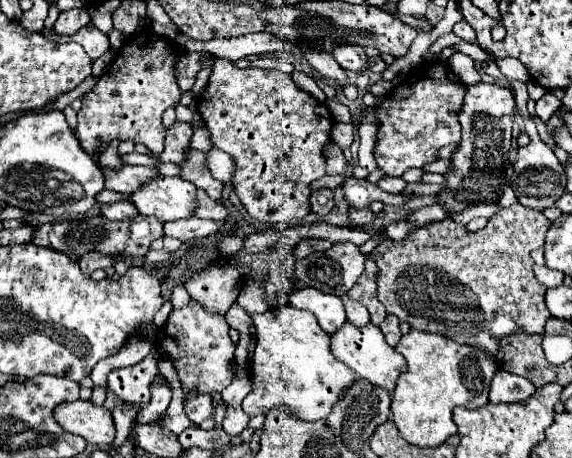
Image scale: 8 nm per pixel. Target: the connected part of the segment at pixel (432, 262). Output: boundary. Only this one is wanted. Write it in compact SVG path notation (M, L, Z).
M515 202L513 206L507 206L507 208L501 208L499 212L495 212L487 226L477 230L477 232L469 232L463 224L457 224L453 218L445 218L441 222L433 222L433 224L427 224L423 228L417 228L415 232L411 232L405 240L401 242L393 242L393 240L383 240L377 248L373 248L373 252L369 254L369 258L377 264L379 268L379 276L377 276L377 298L379 302L385 306L385 310L389 314L395 314L401 322L407 322L409 326L417 328L417 330L425 330L425 332L439 332L439 334L445 334L457 342L465 342L465 344L471 344L471 346L481 346L485 348L491 356L497 354L497 338L503 338L503 336L509 336L509 334L515 334L515 332L523 332L526 334L539 334L543 335L545 332L545 322L549 320L549 310L545 306L545 286L541 286L533 274L533 258L531 258L531 250L543 246L545 242L545 232L549 230L551 222L539 212L539 210L531 210L531 208L525 208L521 206L519 202Z

